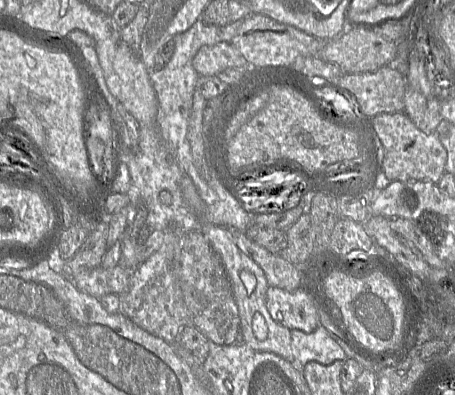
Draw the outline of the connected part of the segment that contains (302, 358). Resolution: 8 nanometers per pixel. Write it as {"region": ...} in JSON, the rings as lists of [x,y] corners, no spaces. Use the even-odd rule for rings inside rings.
{"region":[[[321,324],[311,333],[291,330],[291,347],[295,362],[290,363],[295,368],[303,368],[310,361],[330,365],[348,359],[341,345]]]}

